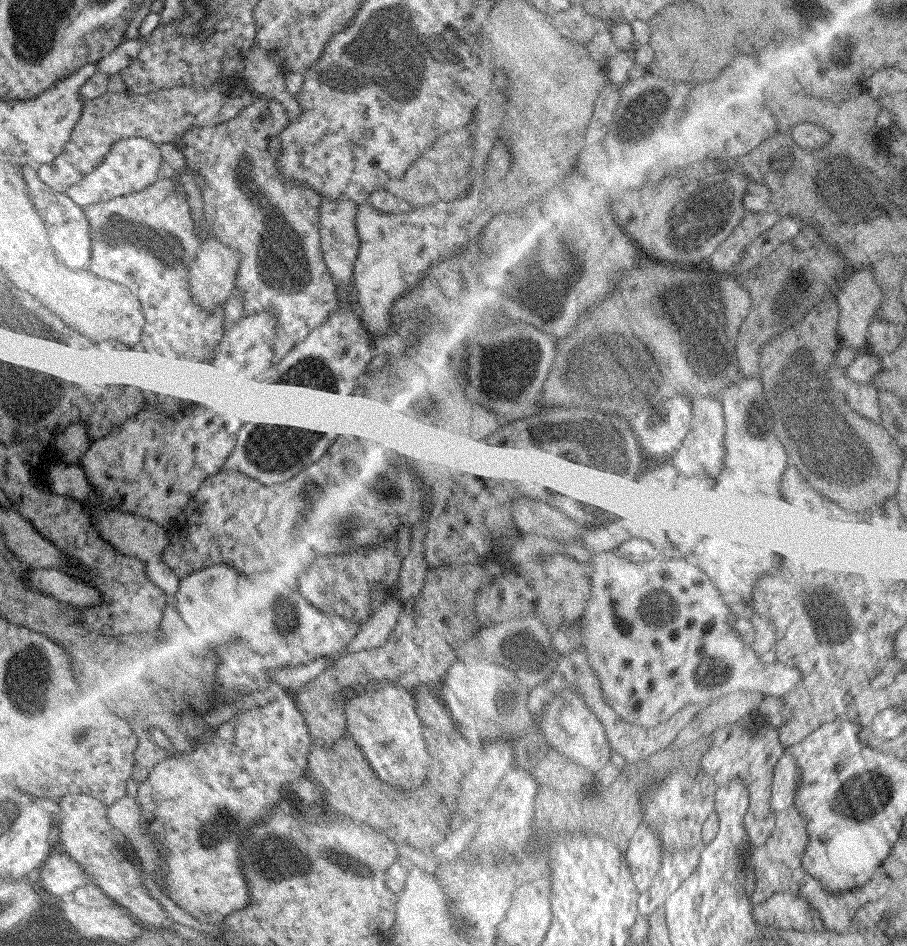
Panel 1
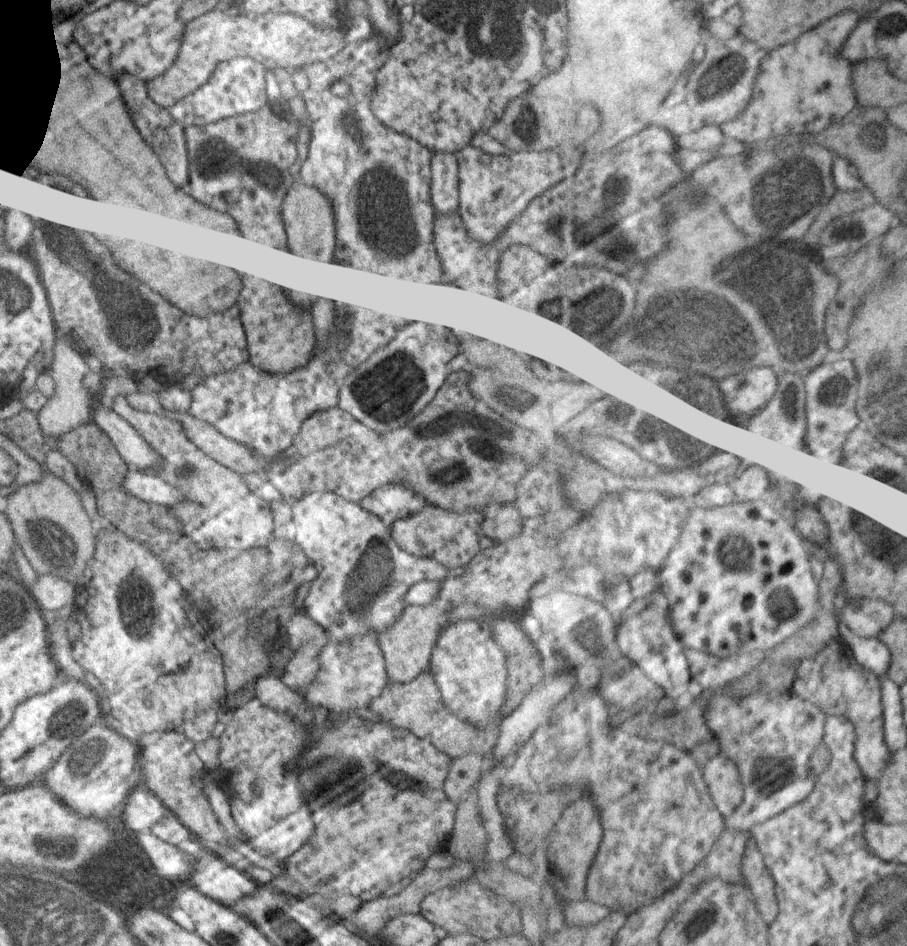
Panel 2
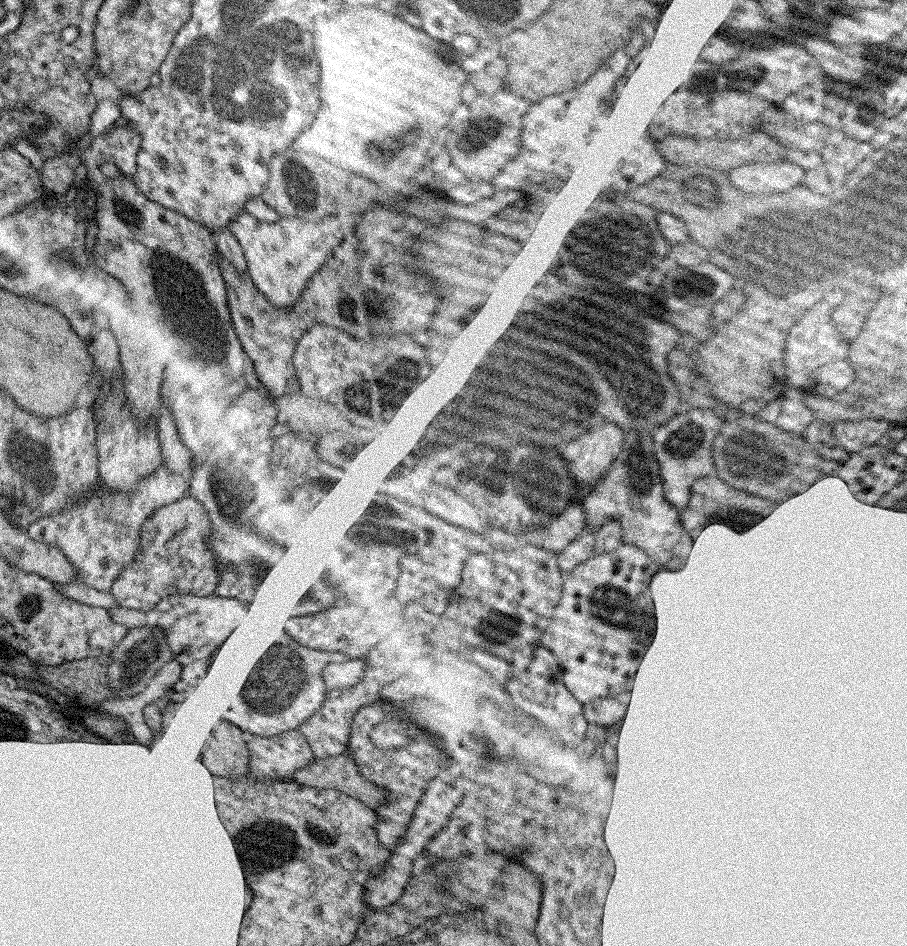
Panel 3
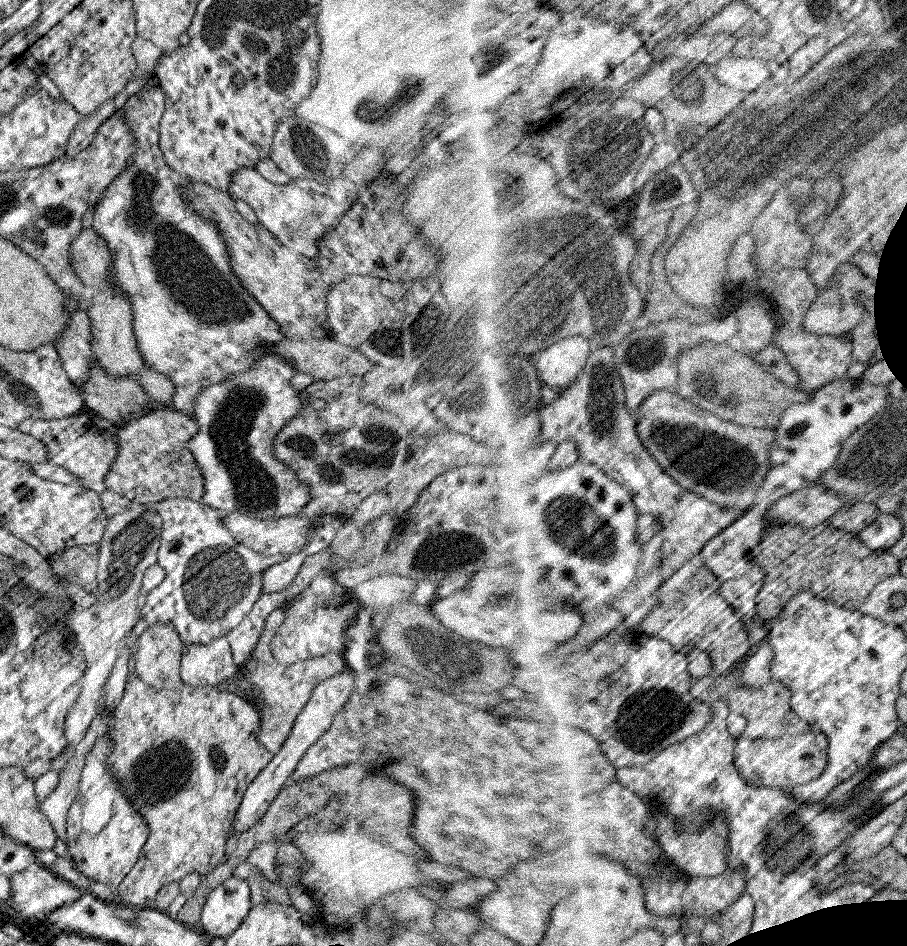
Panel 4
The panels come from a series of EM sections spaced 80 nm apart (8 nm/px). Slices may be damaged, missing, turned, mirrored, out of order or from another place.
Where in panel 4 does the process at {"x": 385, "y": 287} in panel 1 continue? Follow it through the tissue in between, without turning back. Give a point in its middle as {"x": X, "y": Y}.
{"x": 292, "y": 216}

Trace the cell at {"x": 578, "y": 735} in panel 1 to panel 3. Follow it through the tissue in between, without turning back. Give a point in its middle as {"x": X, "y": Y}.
{"x": 541, "y": 692}

